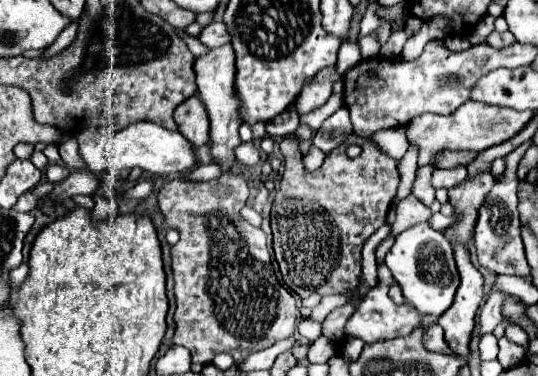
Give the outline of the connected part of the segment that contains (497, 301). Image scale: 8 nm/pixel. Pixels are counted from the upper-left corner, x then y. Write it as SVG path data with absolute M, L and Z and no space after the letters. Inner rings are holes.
M492 291L486 305L482 307L482 313L480 313L480 329L482 333L488 333L488 331L494 331L494 327L504 319L502 317L502 305L508 297L514 297L510 293L504 293L504 291Z

